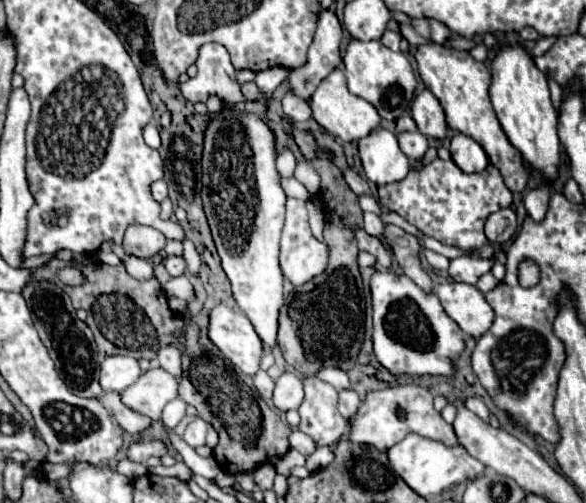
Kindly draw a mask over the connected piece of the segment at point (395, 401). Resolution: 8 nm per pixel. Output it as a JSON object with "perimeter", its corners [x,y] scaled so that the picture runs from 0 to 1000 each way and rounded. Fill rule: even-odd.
{"perimeter":[[[677,765],[660,769],[650,777],[633,777],[626,793],[616,801],[613,821],[606,837],[596,845],[596,873],[602,881],[623,881],[637,885],[647,897],[664,897],[677,877],[684,877],[691,865],[712,861],[718,869],[753,877],[763,889],[783,889],[773,845],[766,845],[749,817],[739,809],[739,785],[732,773],[715,765]]]}

